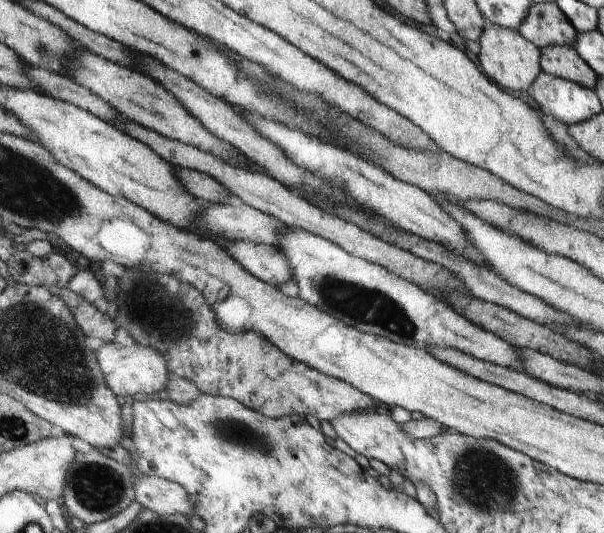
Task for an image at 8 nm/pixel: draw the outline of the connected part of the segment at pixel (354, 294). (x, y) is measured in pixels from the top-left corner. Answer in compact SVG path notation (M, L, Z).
M291 228L278 249L288 258L293 279L300 289L298 295L303 301L328 311L346 325L354 325L364 333L374 333L394 340L394 343L420 346L429 352L436 346L452 348L502 367L525 371L519 348L472 323L439 295L426 292L413 282L352 255L323 237L302 228Z

